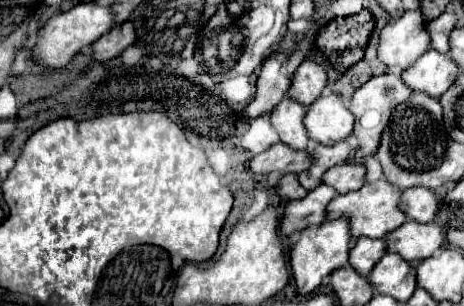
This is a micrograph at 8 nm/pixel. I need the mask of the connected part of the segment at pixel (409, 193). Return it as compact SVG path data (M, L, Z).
M407 188L401 192L401 212L405 212L411 220L427 224L437 214L437 198L427 188Z

